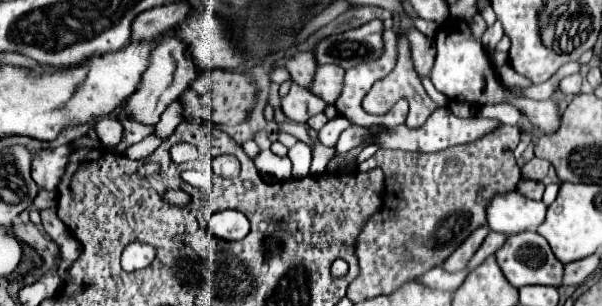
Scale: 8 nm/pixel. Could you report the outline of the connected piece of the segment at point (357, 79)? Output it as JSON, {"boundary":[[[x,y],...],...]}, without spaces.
{"boundary":[[[387,29],[387,31],[383,31],[383,53],[381,53],[381,57],[379,57],[379,59],[373,59],[373,63],[359,63],[357,67],[351,67],[351,69],[345,71],[343,91],[341,91],[341,95],[337,97],[337,103],[335,103],[337,111],[339,111],[341,115],[345,115],[347,119],[351,119],[355,125],[361,125],[361,127],[371,127],[371,125],[393,127],[393,125],[403,123],[405,117],[407,117],[407,101],[405,101],[405,99],[399,99],[399,101],[395,103],[395,107],[393,107],[389,113],[385,113],[385,115],[369,115],[369,113],[365,113],[363,107],[361,107],[361,99],[363,99],[365,93],[371,89],[371,85],[373,85],[377,79],[383,79],[383,77],[395,67],[395,63],[397,63],[397,35],[395,35],[391,29]]]}

